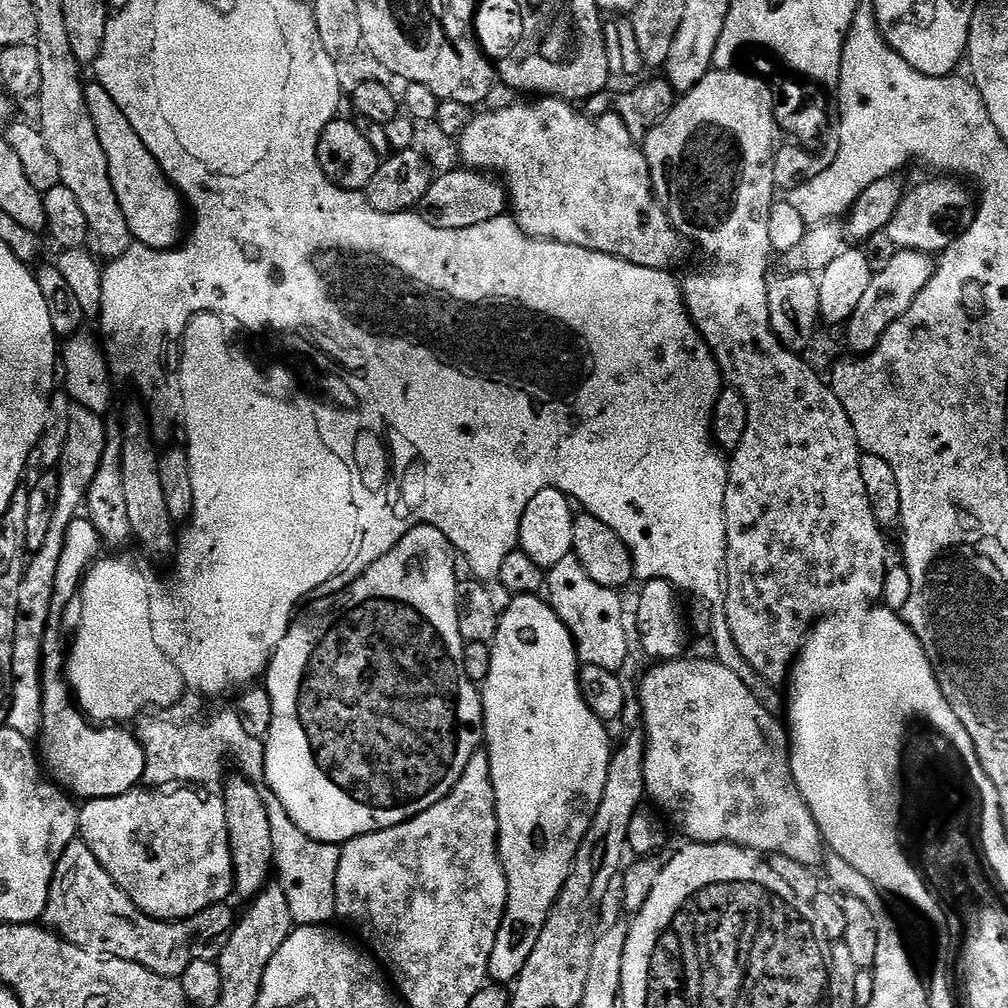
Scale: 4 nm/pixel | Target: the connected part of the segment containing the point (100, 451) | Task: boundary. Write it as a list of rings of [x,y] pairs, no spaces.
[[[71,403],[69,408],[68,440],[58,467],[59,486],[54,498],[50,528],[46,539],[36,553],[31,555],[28,569],[22,580],[22,591],[18,601],[18,634],[14,634],[14,668],[19,677],[32,681],[39,675],[40,662],[44,651],[44,640],[50,635],[50,606],[54,598],[54,577],[58,575],[58,563],[65,549],[66,532],[70,524],[78,518],[87,503],[90,484],[101,465],[108,441],[105,419],[84,406]]]

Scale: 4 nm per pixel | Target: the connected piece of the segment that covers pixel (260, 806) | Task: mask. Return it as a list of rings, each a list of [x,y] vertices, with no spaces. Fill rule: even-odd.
[[[237,776],[238,778],[230,779],[225,790],[222,790],[232,851],[234,888],[237,893],[248,896],[247,898],[255,898],[269,887],[268,875],[273,875],[274,872],[274,838],[270,834],[270,818],[266,814],[259,787],[246,776]]]

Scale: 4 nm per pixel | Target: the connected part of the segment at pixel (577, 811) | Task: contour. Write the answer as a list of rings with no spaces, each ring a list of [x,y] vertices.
[[[513,596],[507,601],[508,609],[505,607],[500,614],[500,625],[496,631],[496,636],[492,639],[490,645],[492,650],[492,657],[490,658],[490,674],[484,679],[482,685],[482,699],[484,701],[484,739],[483,743],[486,745],[488,753],[488,761],[490,762],[490,774],[492,775],[492,785],[494,786],[494,798],[496,799],[496,813],[498,814],[498,830],[500,831],[500,861],[504,867],[506,874],[506,882],[508,883],[508,908],[504,912],[504,921],[498,930],[498,938],[494,942],[494,954],[490,954],[490,966],[488,967],[488,975],[495,983],[501,986],[511,985],[522,974],[522,970],[526,966],[526,962],[530,962],[530,954],[534,954],[534,946],[538,946],[538,938],[542,934],[542,930],[548,921],[548,915],[552,913],[552,907],[556,904],[556,900],[560,896],[560,891],[564,888],[564,884],[568,881],[569,874],[572,873],[572,863],[576,860],[578,850],[582,846],[582,842],[586,838],[586,834],[590,830],[590,826],[594,822],[594,814],[598,814],[598,806],[602,802],[602,790],[606,790],[606,774],[610,770],[610,762],[612,761],[612,754],[614,751],[614,744],[608,741],[609,730],[606,724],[595,716],[594,710],[587,705],[587,700],[584,697],[584,692],[580,686],[580,674],[582,665],[580,659],[576,657],[576,644],[572,640],[570,630],[566,630],[566,626],[562,622],[562,618],[558,618],[558,614],[552,609],[552,605],[548,603],[547,599],[540,596]]]

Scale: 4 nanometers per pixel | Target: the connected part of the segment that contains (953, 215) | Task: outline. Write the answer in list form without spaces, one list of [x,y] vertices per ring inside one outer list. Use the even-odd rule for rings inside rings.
[[[932,178],[917,188],[903,193],[894,218],[890,218],[886,236],[896,243],[897,249],[905,252],[927,252],[939,254],[946,251],[957,236],[968,227],[974,215],[974,196],[963,192],[948,178]]]

